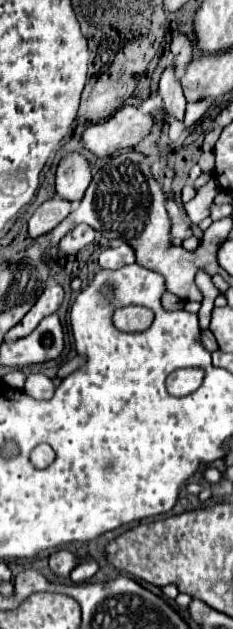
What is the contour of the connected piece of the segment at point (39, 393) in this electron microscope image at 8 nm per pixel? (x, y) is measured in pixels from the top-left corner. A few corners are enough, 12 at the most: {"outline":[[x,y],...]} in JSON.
{"outline":[[29,374],[23,392],[49,400],[55,386],[43,374]]}

